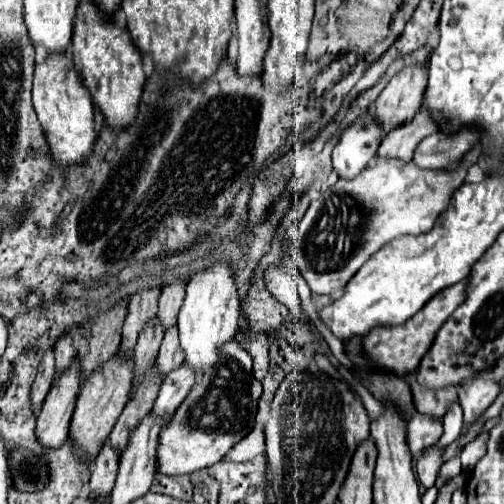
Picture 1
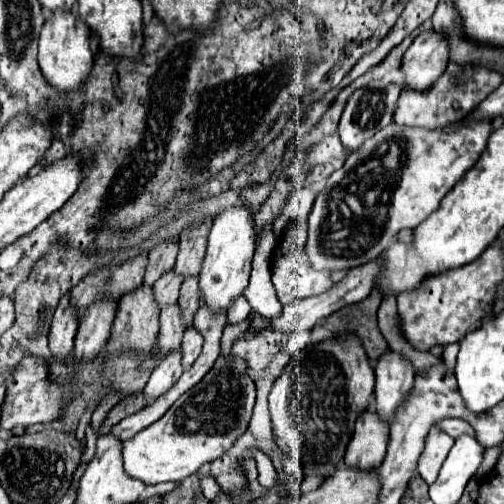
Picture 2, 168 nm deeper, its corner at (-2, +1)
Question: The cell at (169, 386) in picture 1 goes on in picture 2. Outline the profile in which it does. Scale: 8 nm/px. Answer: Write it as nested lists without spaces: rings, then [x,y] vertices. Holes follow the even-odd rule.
[[[196,328],[186,330],[184,338],[182,338],[182,368],[184,370],[188,370],[196,362],[200,350],[202,350],[202,336],[200,336],[200,332]]]

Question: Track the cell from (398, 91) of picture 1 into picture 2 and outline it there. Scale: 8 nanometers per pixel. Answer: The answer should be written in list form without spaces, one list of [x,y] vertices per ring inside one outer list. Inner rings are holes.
[[[422,32],[402,58],[400,70],[404,72],[402,88],[428,90],[446,70],[448,46],[436,32]]]

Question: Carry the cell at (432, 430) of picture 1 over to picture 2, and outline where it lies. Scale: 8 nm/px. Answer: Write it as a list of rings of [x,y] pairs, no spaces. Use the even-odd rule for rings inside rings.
[[[442,418],[442,420],[438,420],[434,426],[440,428],[442,432],[446,432],[446,434],[452,436],[452,438],[458,438],[458,436],[464,434],[464,432],[470,432],[470,434],[474,436],[472,426],[470,426],[466,420],[460,420],[460,418]]]

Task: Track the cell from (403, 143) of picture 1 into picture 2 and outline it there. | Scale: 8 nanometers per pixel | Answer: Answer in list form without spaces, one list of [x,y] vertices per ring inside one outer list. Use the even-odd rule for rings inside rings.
[[[466,64],[464,72],[466,72],[466,78],[470,80],[464,86],[452,86],[450,80],[448,80],[448,74],[442,74],[430,90],[424,90],[424,92],[404,90],[400,94],[398,108],[394,112],[394,122],[410,126],[410,128],[426,128],[426,130],[446,128],[448,124],[464,120],[466,114],[470,114],[470,110],[474,110],[474,106],[478,106],[478,102],[482,102],[490,92],[494,92],[502,84],[500,74],[496,74],[496,72],[492,72],[484,66],[474,66],[472,68],[472,66]]]

